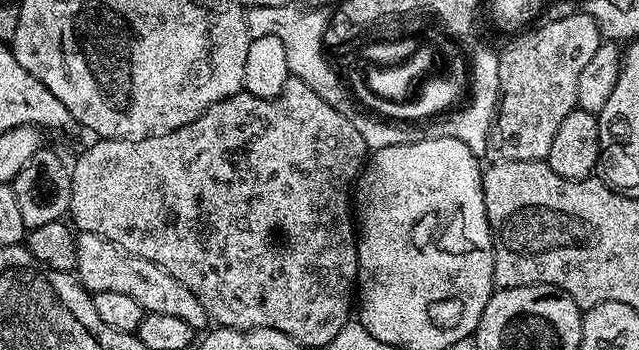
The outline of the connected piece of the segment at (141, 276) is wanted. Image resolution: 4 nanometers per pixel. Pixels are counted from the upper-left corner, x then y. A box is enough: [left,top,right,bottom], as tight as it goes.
[76,233,208,332]

